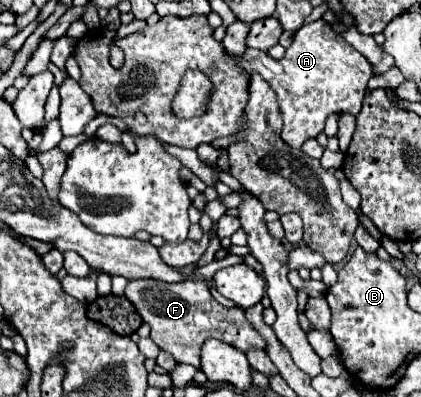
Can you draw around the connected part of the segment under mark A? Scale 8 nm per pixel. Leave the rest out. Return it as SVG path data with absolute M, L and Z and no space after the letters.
M320 18L302 28L304 32L294 36L294 42L280 60L252 48L248 48L246 54L236 60L248 74L260 72L278 94L280 112L284 118L282 138L292 148L300 148L308 138L316 138L324 130L330 114L358 116L362 108L362 94L368 80L374 76L372 64L340 34L336 34L328 22Z

